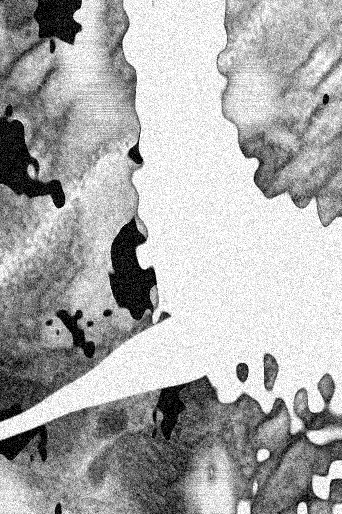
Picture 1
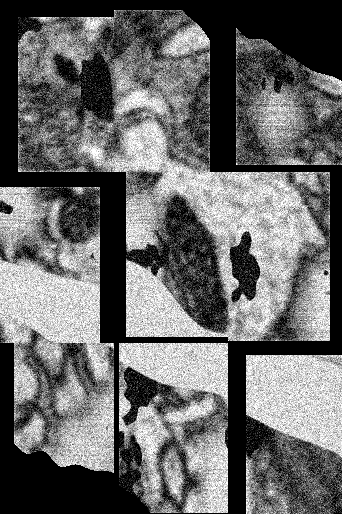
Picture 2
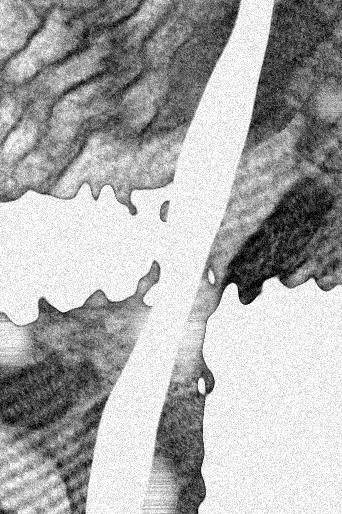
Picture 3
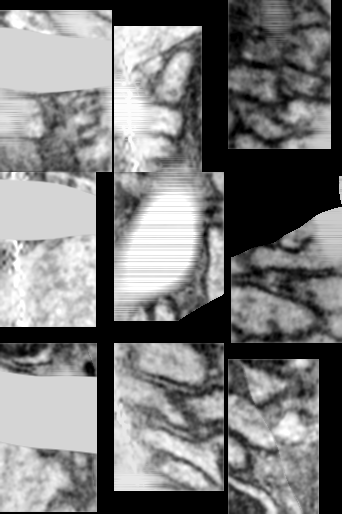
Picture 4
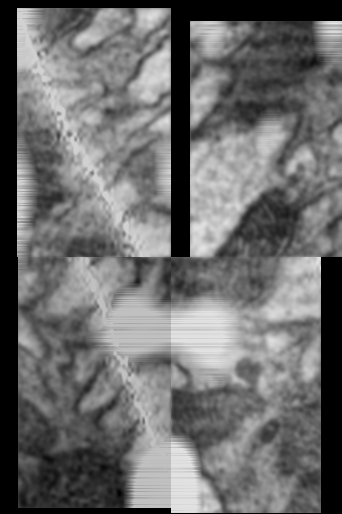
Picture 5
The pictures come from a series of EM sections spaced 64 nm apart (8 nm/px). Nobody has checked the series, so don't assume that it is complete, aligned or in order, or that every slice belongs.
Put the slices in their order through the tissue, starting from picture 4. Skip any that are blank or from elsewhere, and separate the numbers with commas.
4, 1, 2, 3, 5

